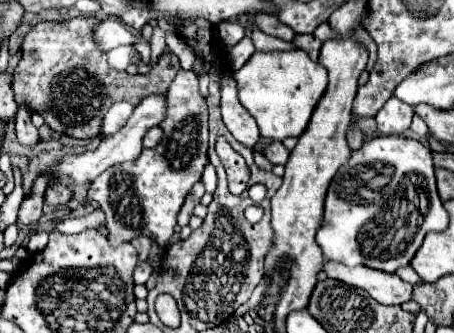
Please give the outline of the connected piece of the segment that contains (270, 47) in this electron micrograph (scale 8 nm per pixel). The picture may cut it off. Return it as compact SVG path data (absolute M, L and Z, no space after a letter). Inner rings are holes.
M253 29L251 33L251 39L255 43L255 49L261 51L261 53L269 53L269 51L291 51L291 49L297 49L295 43L283 43L281 39L277 37L269 37L257 29Z

